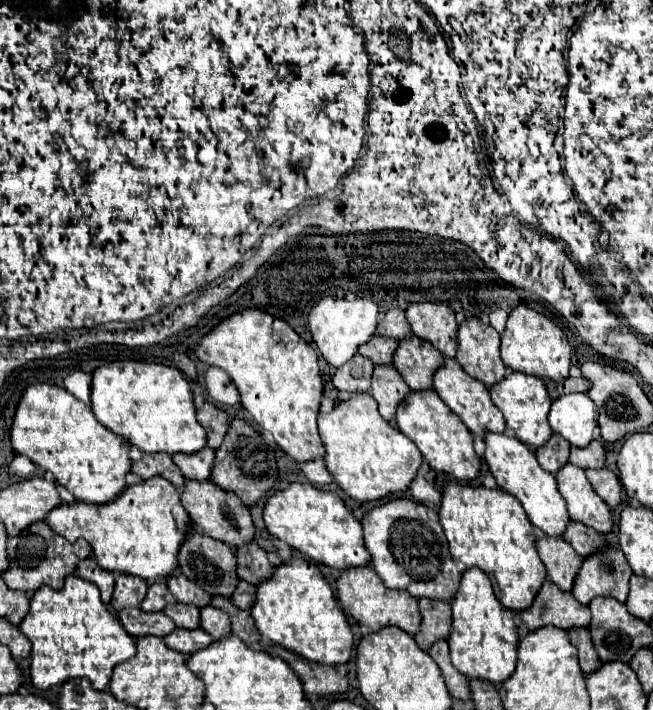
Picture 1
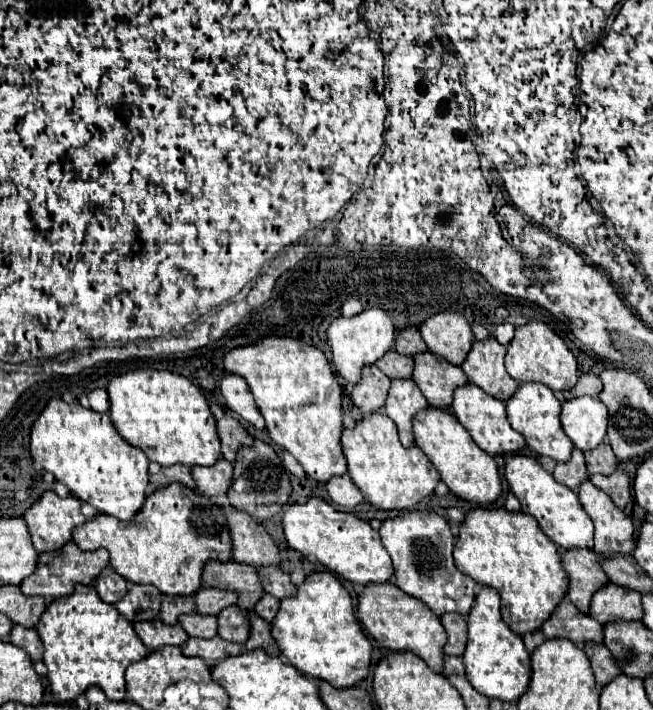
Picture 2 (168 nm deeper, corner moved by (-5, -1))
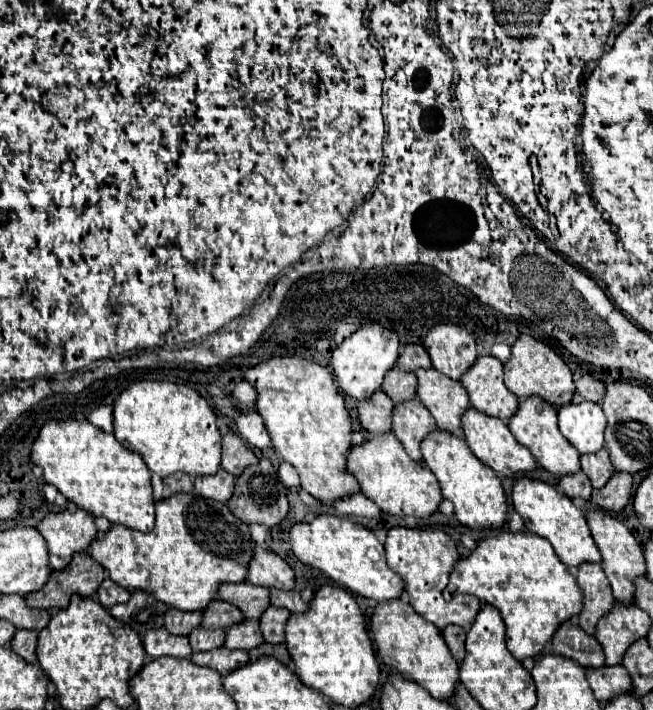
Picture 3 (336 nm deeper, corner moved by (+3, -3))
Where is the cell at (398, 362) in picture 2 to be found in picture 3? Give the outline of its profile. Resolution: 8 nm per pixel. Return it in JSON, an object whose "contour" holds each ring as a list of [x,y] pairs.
{"contour":[[[393,367],[383,381],[383,391],[395,403],[405,403],[405,401],[413,399],[417,393],[417,377],[415,377],[415,373],[405,373],[405,371]]]}

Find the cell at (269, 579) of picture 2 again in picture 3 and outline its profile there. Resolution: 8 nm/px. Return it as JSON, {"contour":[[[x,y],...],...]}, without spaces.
{"contour":[[[271,589],[271,605],[285,607],[291,613],[305,613],[307,611],[307,603],[301,599],[299,591],[279,591],[279,589]]]}

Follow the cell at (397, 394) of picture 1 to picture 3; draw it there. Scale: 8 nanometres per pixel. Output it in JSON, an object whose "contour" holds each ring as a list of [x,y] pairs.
{"contour":[[[415,397],[407,403],[399,403],[393,411],[393,433],[403,443],[405,451],[413,461],[423,463],[421,455],[421,441],[437,431],[435,419],[425,409],[425,405]]]}

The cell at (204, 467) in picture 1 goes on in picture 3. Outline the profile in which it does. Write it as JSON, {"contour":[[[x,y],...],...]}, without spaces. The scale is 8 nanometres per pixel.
{"contour":[[[219,469],[215,475],[197,477],[195,491],[205,499],[215,499],[215,501],[227,503],[235,491],[235,477],[223,469]]]}

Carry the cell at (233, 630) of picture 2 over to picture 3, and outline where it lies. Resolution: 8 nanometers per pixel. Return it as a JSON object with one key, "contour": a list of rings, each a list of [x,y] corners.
{"contour":[[[245,619],[243,623],[225,629],[225,633],[227,633],[227,639],[225,639],[227,649],[249,651],[249,649],[265,643],[265,639],[261,635],[261,629],[259,629],[259,619]]]}

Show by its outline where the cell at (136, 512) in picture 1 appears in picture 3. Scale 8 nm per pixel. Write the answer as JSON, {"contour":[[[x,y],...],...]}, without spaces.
{"contour":[[[175,493],[173,497],[159,501],[155,505],[155,513],[157,519],[155,529],[151,533],[141,533],[123,525],[113,525],[103,537],[91,543],[89,555],[93,555],[93,559],[107,569],[109,579],[131,591],[147,591],[155,599],[161,599],[169,607],[181,611],[205,611],[205,607],[209,607],[209,603],[217,599],[219,587],[223,583],[245,581],[249,559],[253,559],[255,541],[249,533],[249,525],[237,519],[225,503],[205,499],[197,493]]]}

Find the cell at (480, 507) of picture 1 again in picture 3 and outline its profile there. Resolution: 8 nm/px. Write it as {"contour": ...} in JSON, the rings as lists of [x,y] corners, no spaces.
{"contour":[[[497,531],[479,541],[477,549],[455,565],[443,597],[449,601],[458,593],[475,595],[501,611],[507,625],[507,649],[517,661],[541,655],[559,625],[579,615],[583,607],[583,591],[575,577],[557,559],[553,547],[533,533]]]}

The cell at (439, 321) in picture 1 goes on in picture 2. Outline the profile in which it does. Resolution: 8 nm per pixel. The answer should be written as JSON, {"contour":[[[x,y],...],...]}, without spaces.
{"contour":[[[453,311],[431,315],[429,319],[421,323],[419,331],[429,351],[445,357],[453,365],[463,363],[473,343],[473,333],[471,333],[467,319]]]}

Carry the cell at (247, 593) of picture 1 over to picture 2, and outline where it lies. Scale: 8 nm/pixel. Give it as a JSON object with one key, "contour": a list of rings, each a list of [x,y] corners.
{"contour":[[[265,593],[261,597],[261,601],[257,601],[257,605],[255,605],[255,613],[259,617],[263,617],[265,621],[271,621],[275,617],[277,609],[279,609],[279,599],[273,597],[273,595],[269,595],[269,593]]]}

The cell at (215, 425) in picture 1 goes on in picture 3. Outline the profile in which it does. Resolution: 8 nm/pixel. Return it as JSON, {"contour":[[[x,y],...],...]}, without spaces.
{"contour":[[[227,433],[223,437],[223,461],[221,461],[221,467],[225,471],[229,471],[231,475],[239,477],[245,471],[245,467],[249,467],[253,463],[259,463],[259,459],[247,447],[247,443],[239,435]]]}

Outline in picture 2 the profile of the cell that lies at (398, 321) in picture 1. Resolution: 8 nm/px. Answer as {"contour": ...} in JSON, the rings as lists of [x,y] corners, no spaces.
{"contour":[[[409,325],[409,327],[405,327],[405,329],[401,329],[397,333],[395,351],[403,353],[403,355],[415,355],[415,353],[421,353],[421,351],[427,351],[427,345],[421,339],[419,329],[413,327],[413,325]]]}

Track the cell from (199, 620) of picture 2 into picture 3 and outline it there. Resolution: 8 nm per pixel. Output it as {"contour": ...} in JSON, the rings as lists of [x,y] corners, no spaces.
{"contour":[[[203,627],[191,631],[189,635],[193,651],[211,651],[217,647],[223,647],[225,643],[225,631],[205,631]]]}

